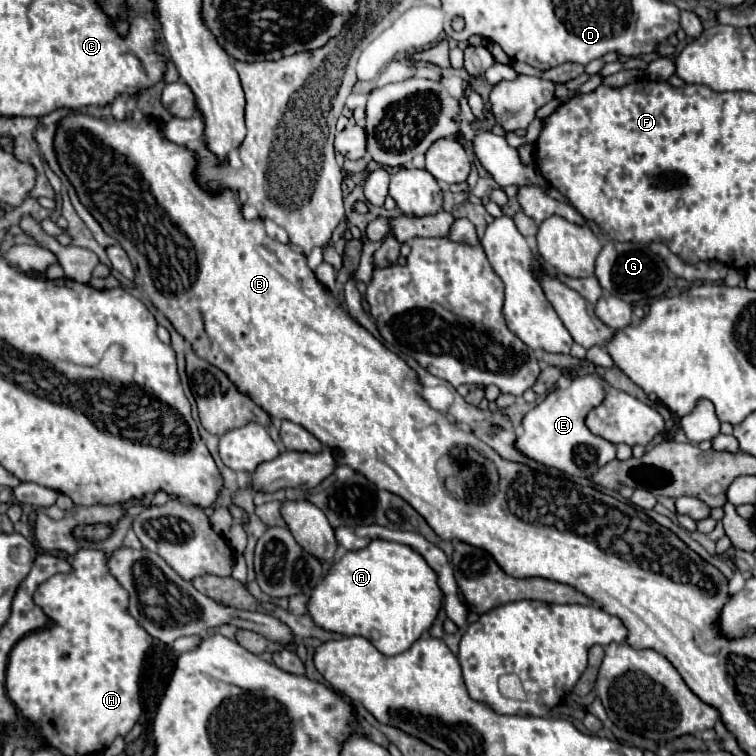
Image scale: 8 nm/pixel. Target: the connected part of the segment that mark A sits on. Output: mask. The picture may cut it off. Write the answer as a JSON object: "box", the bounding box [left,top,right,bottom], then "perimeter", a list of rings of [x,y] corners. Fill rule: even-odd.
{"box":[308,540,444,656],"perimeter":[[[372,540],[366,548],[346,552],[332,564],[328,576],[312,592],[308,612],[320,628],[342,636],[364,636],[382,654],[394,656],[406,652],[424,630],[430,630],[442,606],[444,592],[436,582],[436,572],[412,546]]]}

